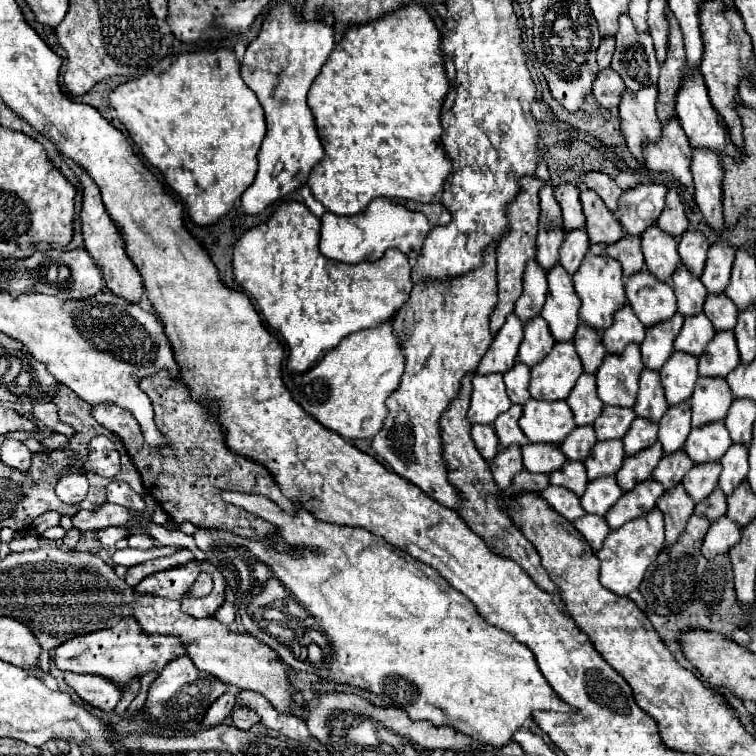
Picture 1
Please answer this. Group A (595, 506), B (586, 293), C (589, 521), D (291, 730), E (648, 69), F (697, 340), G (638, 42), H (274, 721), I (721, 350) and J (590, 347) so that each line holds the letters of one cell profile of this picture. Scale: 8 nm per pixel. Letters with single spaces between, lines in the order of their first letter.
A
B
C
D H
E G
F
I
J

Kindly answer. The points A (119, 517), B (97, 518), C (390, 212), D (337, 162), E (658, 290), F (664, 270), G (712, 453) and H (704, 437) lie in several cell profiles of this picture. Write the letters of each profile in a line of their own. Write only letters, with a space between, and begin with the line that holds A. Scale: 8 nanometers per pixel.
A B
C
D
E
F
G H

